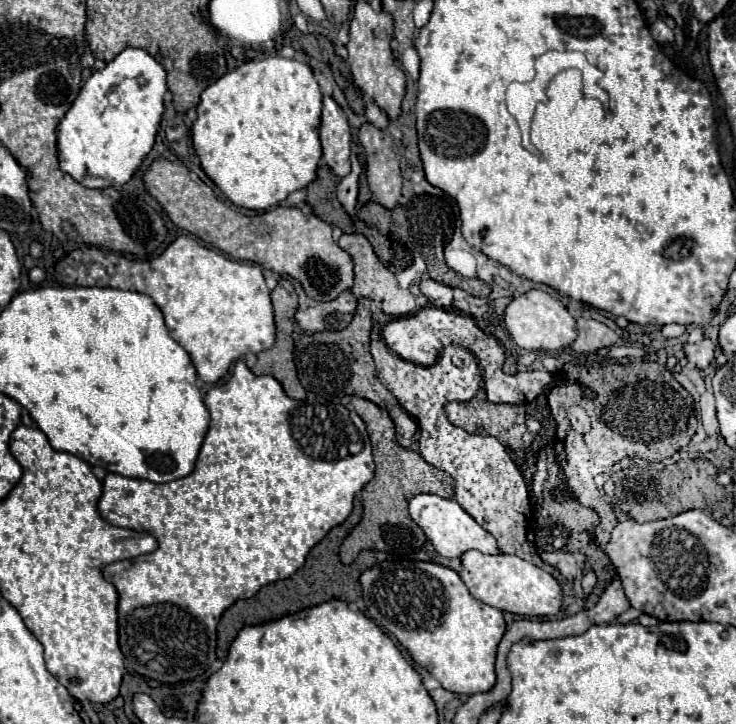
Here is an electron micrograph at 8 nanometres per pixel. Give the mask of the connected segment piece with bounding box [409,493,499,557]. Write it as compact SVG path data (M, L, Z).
M431 493L417 495L409 501L409 515L425 531L425 535L433 543L435 551L443 557L461 557L465 551L471 551L471 549L477 549L487 555L499 553L495 537L489 531L485 531L471 515L467 515L463 511L463 507L453 499L443 499L443 497L431 495Z

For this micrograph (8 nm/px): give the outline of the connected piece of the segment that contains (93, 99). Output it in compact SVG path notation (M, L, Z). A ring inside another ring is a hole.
M127 47L105 69L95 71L57 127L59 163L65 173L91 189L127 183L155 143L163 117L167 73L145 49Z

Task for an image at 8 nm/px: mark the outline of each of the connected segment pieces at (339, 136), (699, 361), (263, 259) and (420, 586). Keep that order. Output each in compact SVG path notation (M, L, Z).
M331 97L323 99L319 137L325 163L333 169L333 173L345 177L351 171L351 127L345 111Z
M703 339L701 343L695 343L695 345L683 345L685 349L685 355L689 359L689 363L697 369L707 369L711 365L711 361L715 359L715 349L717 345L711 341L711 339Z
M157 159L143 179L149 193L159 201L177 227L187 229L233 259L253 261L263 269L291 275L303 285L303 291L315 303L335 301L343 291L353 287L353 259L333 239L331 225L317 215L303 215L297 207L273 207L255 217L241 215L219 201L211 187L193 181L191 171L179 161Z
M383 561L361 575L363 601L369 617L383 627L389 635L395 635L399 643L411 653L413 661L425 667L447 691L459 695L485 693L495 685L495 653L505 633L503 613L491 605L473 599L461 581L461 577L443 565L421 563L421 561Z

